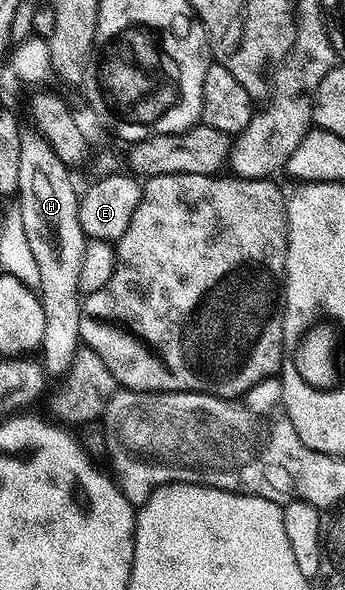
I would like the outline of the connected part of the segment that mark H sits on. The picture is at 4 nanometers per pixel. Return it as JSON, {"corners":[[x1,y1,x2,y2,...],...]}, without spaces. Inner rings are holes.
{"corners":[[42,133,24,137,21,144,21,180,17,205,21,208,21,220,25,220,25,236,29,239,29,249,37,259,41,280,37,293,41,304,47,309,47,334,43,338,41,354,47,357,45,366,48,371,66,371,81,348,79,320,83,317,79,277,81,260,87,247,79,223,80,191,75,191,72,171,66,166,54,147],[59,314,59,322,55,319],[51,369,51,370,50,370]]}

